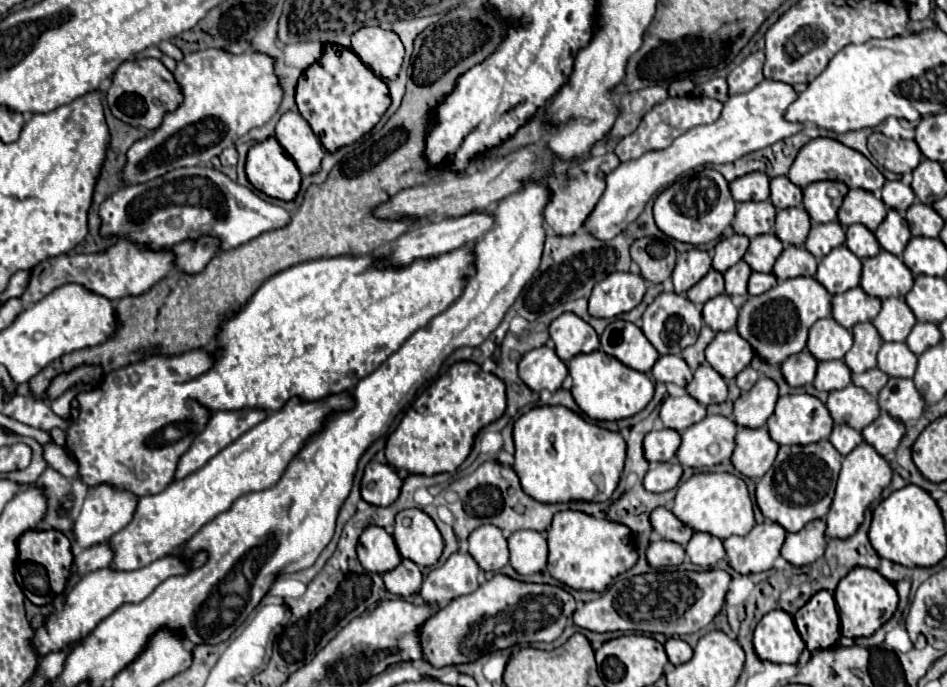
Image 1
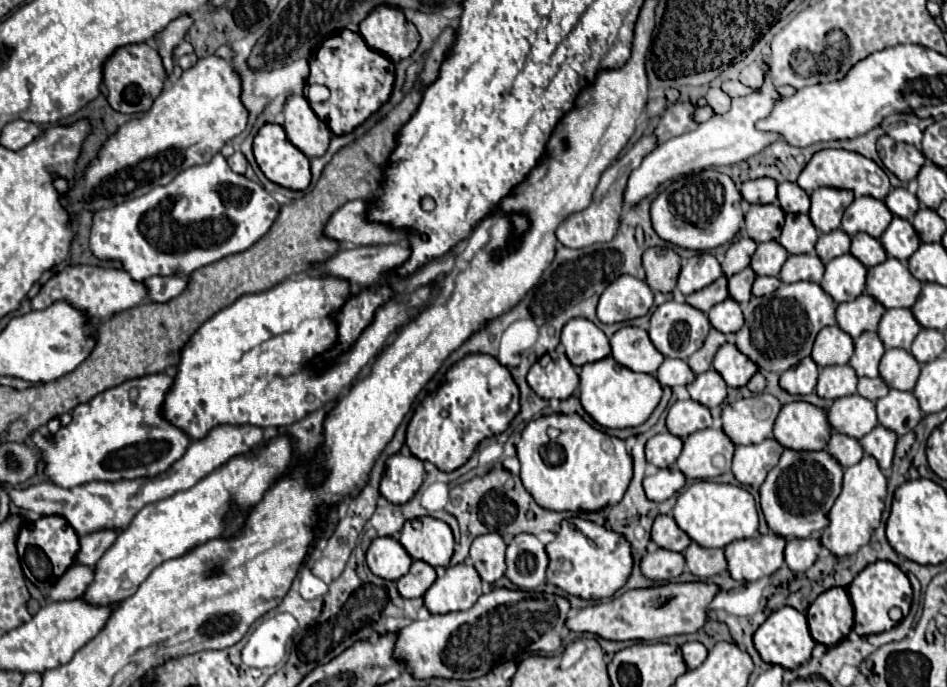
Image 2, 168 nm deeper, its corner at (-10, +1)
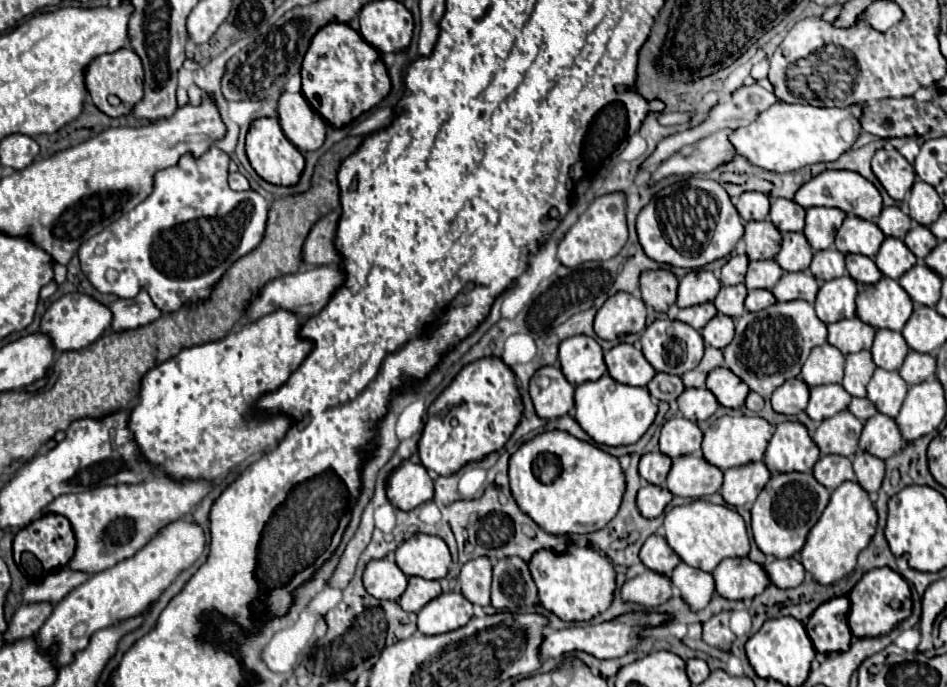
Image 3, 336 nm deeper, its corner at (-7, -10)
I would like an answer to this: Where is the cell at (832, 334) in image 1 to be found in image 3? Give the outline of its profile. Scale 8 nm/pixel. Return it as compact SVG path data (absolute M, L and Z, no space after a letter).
M821 344L813 348L807 362L801 368L801 378L807 386L823 386L837 384L843 380L843 364L845 356L831 344Z

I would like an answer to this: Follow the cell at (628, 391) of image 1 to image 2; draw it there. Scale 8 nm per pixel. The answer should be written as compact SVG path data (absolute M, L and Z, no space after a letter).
M612 355L594 363L586 363L580 371L580 403L586 413L590 413L590 417L602 427L624 429L642 425L656 409L660 397L662 387L654 375L636 373L616 363Z

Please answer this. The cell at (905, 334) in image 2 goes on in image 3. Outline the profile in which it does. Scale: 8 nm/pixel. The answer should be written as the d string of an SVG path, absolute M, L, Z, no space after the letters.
M877 330L875 342L871 346L871 356L875 366L883 370L899 370L909 348L899 332L891 330Z

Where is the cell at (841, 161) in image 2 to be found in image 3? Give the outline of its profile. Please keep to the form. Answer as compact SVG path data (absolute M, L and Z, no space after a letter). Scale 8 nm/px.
M827 170L821 172L819 176L815 176L813 180L809 180L807 184L803 184L799 188L799 192L795 194L795 202L799 206L813 208L813 206L833 206L833 208L841 208L847 214L855 214L863 220L877 220L883 202L881 202L881 194L879 190L865 180L863 176L859 176L857 172L847 172L847 170Z

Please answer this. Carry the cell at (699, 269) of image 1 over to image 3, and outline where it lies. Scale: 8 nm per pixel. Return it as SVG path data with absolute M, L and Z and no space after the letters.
M693 270L693 272L685 274L679 282L677 304L679 304L679 308L687 308L687 306L713 302L719 288L721 288L721 282L713 276L713 272Z

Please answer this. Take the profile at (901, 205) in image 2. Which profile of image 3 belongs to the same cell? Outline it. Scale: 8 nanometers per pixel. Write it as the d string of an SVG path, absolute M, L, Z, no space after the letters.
M891 206L891 208L881 210L877 226L881 228L881 232L885 236L893 236L893 238L903 240L903 236L911 230L911 218L901 208Z

